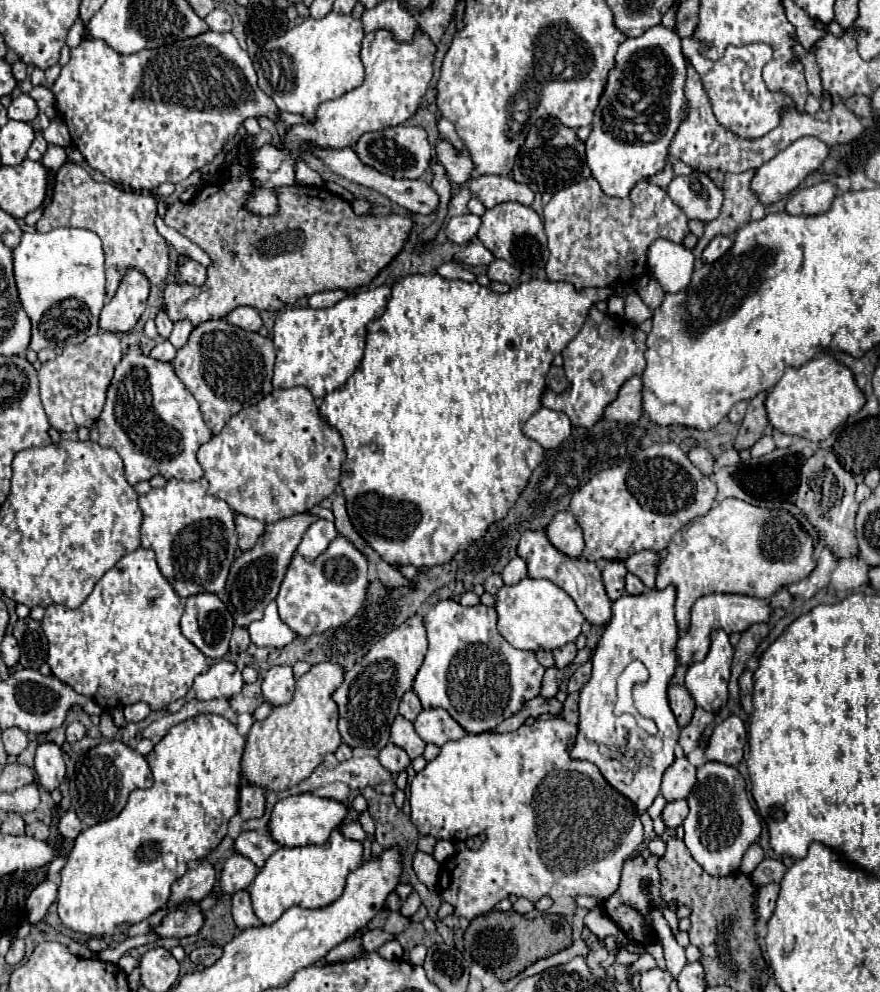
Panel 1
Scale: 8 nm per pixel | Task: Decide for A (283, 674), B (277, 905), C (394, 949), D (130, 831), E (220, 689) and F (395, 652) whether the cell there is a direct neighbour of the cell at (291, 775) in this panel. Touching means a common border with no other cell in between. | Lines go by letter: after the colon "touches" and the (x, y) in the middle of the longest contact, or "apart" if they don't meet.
A: touches (291, 699)
B: apart
C: apart
D: touches (242, 756)
E: apart
F: touches (337, 707)

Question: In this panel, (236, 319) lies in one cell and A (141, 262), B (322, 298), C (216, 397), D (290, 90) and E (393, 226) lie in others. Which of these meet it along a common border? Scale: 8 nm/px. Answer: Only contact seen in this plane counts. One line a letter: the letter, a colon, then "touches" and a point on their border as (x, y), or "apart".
A: apart
B: apart
C: touches (239, 327)
D: apart
E: touches (243, 305)

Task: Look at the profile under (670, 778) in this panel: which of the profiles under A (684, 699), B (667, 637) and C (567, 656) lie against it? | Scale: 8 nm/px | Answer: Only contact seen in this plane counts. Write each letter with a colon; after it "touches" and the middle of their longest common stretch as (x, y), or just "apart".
A: apart
B: touches (663, 773)
C: apart

